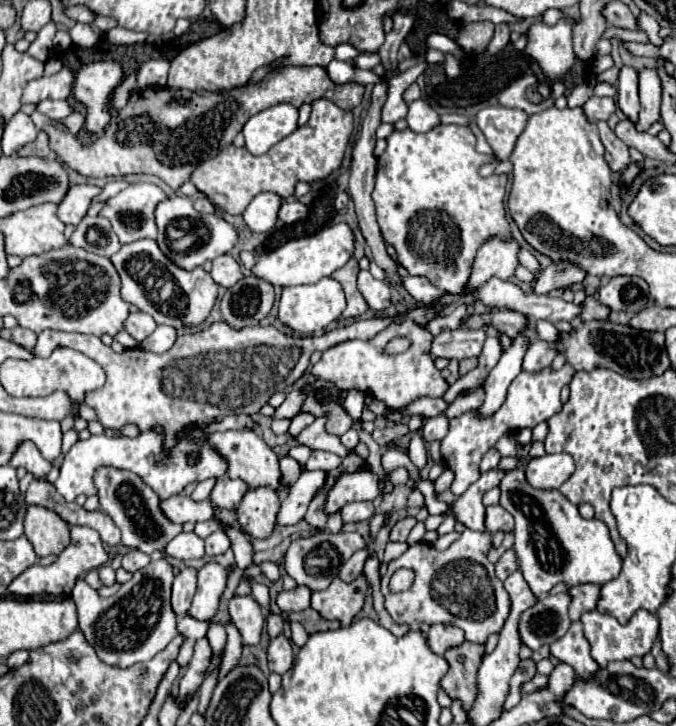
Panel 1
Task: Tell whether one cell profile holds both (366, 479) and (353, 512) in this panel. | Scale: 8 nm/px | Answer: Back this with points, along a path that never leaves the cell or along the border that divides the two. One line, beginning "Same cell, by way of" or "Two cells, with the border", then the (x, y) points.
Two cells, with the border (339, 513), (340, 509), (342, 509), (342, 507), (345, 507), (348, 503), (355, 503), (360, 501), (372, 502)

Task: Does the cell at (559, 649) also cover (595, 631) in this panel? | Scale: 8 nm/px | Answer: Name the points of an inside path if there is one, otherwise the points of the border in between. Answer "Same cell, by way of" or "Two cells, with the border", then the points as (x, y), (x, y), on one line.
Two cells, with the border (581, 621), (586, 639), (591, 647), (592, 657), (601, 668)

